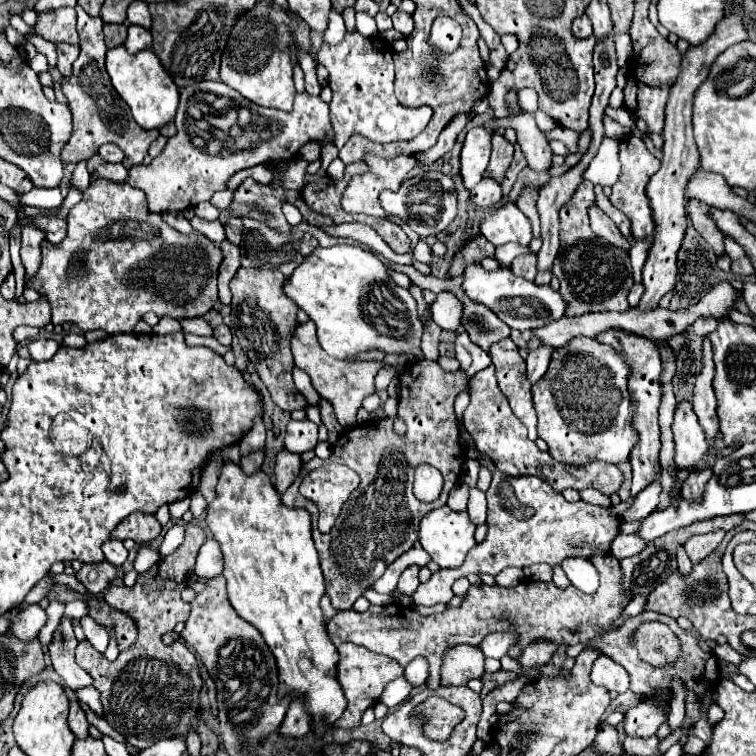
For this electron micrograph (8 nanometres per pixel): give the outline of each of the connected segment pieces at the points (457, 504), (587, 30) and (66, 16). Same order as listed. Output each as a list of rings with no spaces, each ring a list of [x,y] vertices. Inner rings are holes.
[[[466,483],[456,485],[456,487],[450,491],[450,497],[448,497],[448,507],[450,507],[450,509],[454,509],[454,511],[466,511],[468,495],[470,495],[470,487],[468,487]]]
[[[580,15],[574,19],[572,23],[572,33],[578,37],[578,39],[586,39],[586,37],[592,37],[592,23],[586,15]]]
[[[66,7],[66,9],[58,9],[58,11],[38,15],[38,23],[36,23],[34,31],[52,43],[58,43],[58,41],[78,43],[76,11]]]

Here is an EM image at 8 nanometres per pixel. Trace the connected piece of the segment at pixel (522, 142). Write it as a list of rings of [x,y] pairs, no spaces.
[[[520,113],[516,117],[510,117],[504,121],[502,127],[512,127],[516,131],[518,145],[522,147],[522,153],[526,155],[530,169],[542,171],[550,167],[552,151],[544,133],[538,129],[532,113]]]

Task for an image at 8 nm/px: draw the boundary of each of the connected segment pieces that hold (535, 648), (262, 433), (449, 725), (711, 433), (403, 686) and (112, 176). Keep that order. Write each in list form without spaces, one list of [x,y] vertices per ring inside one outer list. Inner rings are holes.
[[[532,643],[530,647],[526,647],[522,651],[522,655],[518,657],[518,663],[522,665],[524,671],[530,671],[530,669],[540,669],[542,665],[548,663],[550,655],[558,649],[556,643]]]
[[[256,415],[254,419],[254,425],[252,429],[244,435],[242,439],[242,455],[252,451],[252,449],[258,449],[264,445],[264,439],[266,439],[266,429],[264,429],[264,421],[262,421],[262,415]]]
[[[438,696],[426,699],[418,709],[430,717],[424,733],[434,741],[445,741],[458,721],[462,721],[462,709]]]
[[[704,337],[702,343],[702,371],[698,375],[698,383],[694,385],[694,413],[698,415],[698,421],[702,423],[702,429],[706,431],[708,445],[718,435],[718,415],[716,415],[716,395],[712,389],[714,379],[714,359],[712,359],[712,343],[708,337]]]
[[[400,675],[398,679],[394,679],[394,681],[390,681],[390,683],[386,685],[380,701],[382,701],[384,705],[388,705],[390,709],[392,709],[392,707],[398,707],[398,705],[402,705],[402,703],[412,695],[412,689],[414,689],[414,685],[412,685],[404,675]]]
[[[106,163],[106,165],[98,167],[94,173],[94,177],[106,177],[116,183],[124,183],[126,175],[128,175],[128,169],[122,163]]]

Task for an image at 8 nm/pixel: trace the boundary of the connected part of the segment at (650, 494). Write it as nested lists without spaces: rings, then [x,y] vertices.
[[[658,471],[658,475],[654,477],[654,483],[650,483],[650,487],[646,487],[644,491],[640,491],[636,495],[634,505],[626,513],[622,513],[622,519],[624,521],[646,519],[656,509],[656,505],[660,501],[660,491],[662,491],[662,487],[660,487],[660,471]]]

